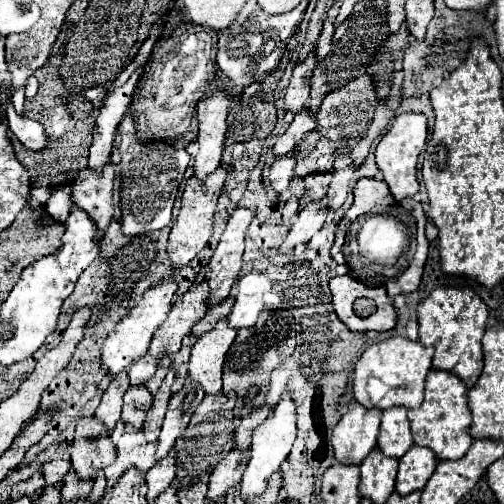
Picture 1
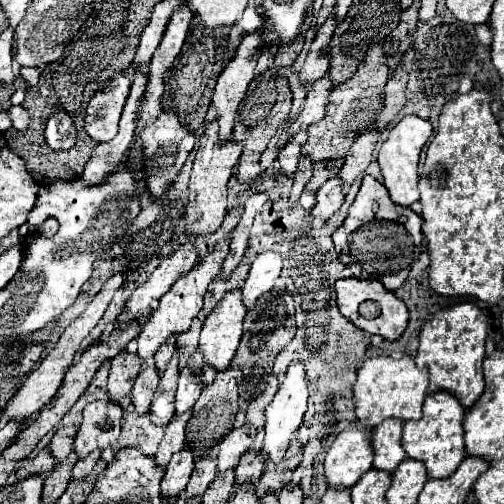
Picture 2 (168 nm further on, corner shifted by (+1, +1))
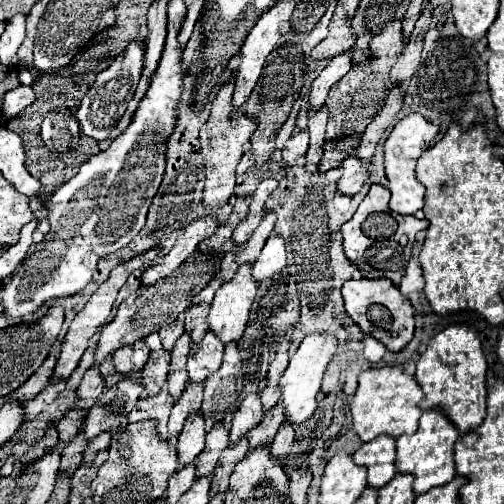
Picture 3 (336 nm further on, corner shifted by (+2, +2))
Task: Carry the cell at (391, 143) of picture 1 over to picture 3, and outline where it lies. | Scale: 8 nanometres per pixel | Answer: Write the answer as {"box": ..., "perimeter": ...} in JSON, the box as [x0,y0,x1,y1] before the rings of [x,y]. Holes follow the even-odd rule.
{"box":[383,114,439,214],"perimeter":[[[409,114],[393,126],[389,138],[385,140],[385,144],[383,144],[383,148],[385,148],[385,174],[387,174],[389,190],[391,190],[389,208],[393,212],[397,212],[397,214],[415,214],[417,210],[423,208],[425,186],[415,176],[415,164],[417,164],[417,158],[421,156],[421,152],[433,144],[437,134],[439,134],[439,126],[431,124],[421,114]]]}

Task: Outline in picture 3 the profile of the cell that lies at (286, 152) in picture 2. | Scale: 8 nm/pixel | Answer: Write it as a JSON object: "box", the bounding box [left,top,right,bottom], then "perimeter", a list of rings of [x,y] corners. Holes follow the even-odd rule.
{"box":[281,130,309,164],"perimeter":[[[307,130],[291,136],[291,138],[285,142],[283,150],[281,150],[283,160],[285,160],[287,164],[295,164],[299,158],[305,156],[307,146],[309,146],[309,132],[307,132]]]}

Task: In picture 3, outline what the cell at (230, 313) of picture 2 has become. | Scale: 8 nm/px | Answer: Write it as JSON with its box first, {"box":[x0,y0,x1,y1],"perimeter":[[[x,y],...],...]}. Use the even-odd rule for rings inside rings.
{"box":[209,264,257,342],"perimeter":[[[243,264],[235,278],[225,282],[211,302],[209,330],[223,342],[237,342],[243,336],[249,310],[257,292],[257,284],[251,276],[251,266]]]}

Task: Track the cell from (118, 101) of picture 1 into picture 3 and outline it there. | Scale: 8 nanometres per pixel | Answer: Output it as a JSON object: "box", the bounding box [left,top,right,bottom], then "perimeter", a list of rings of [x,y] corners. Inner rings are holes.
{"box":[75,42,143,140],"perimeter":[[[133,42],[131,46],[125,48],[123,54],[119,54],[115,58],[115,62],[103,70],[95,84],[91,86],[91,90],[87,92],[87,96],[83,98],[75,118],[79,120],[81,124],[81,130],[85,136],[91,136],[95,140],[107,140],[109,138],[109,132],[113,130],[113,126],[117,124],[117,120],[123,116],[125,108],[127,108],[127,102],[133,98],[135,94],[135,88],[137,88],[137,82],[141,78],[141,66],[143,66],[143,42]]]}

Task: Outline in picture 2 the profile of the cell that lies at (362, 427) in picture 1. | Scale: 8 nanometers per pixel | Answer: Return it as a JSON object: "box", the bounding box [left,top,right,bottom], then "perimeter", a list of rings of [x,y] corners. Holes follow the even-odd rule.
{"box":[324,423,372,489],"perimeter":[[[360,423],[342,431],[324,459],[324,477],[328,487],[350,489],[372,467],[370,429],[362,429]]]}

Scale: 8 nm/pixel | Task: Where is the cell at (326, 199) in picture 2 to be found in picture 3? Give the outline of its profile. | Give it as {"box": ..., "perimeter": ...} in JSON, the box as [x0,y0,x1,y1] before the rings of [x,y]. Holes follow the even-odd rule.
{"box":[337,156,369,196],"perimeter":[[[349,156],[349,158],[343,162],[341,172],[343,172],[343,174],[341,174],[339,182],[337,182],[337,192],[343,194],[343,196],[355,196],[355,194],[361,190],[363,182],[367,180],[367,174],[369,174],[367,164],[357,162],[355,156]]]}

